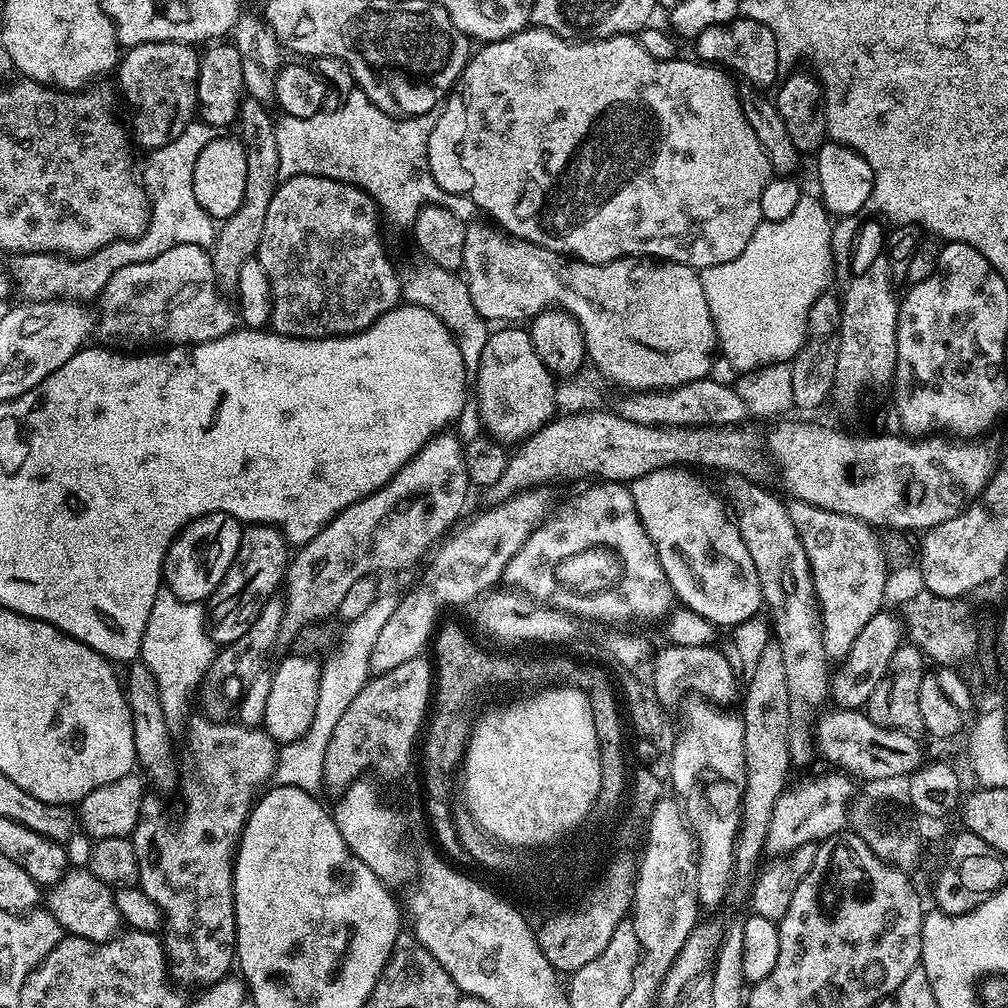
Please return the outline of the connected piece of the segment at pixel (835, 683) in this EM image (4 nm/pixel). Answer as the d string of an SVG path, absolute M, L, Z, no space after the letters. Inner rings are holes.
M882 610L866 622L862 634L854 638L854 646L839 661L840 668L831 673L830 676L830 700L840 710L860 710L867 705L870 694L882 682L886 670L890 666L892 656L900 649L902 643L902 624L895 615L892 616L888 610ZM893 616L893 617L892 617ZM836 703L836 704L835 704Z

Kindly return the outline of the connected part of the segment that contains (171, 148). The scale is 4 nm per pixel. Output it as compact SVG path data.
M193 122L186 126L186 130L182 130L182 134L178 134L178 138L174 138L174 142L157 148L151 153L152 164L156 167L156 184L160 189L157 190L156 196L154 192L154 195L151 197L150 219L148 228L143 236L137 236L134 240L115 240L114 243L107 244L105 248L95 252L93 256L69 258L57 256L51 252L21 252L13 255L9 259L12 261L9 262L6 272L10 277L11 283L14 285L15 291L17 288L24 295L21 297L28 302L46 302L47 300L95 301L99 297L100 291L106 286L106 282L110 282L110 278L114 278L114 274L118 274L118 270L122 270L122 266L130 266L138 262L152 260L158 254L170 250L170 246L197 244L199 248L211 249L216 241L218 224L198 204L198 200L194 196L194 186L192 183L194 182L195 163L198 162L198 156L202 153L203 148L213 140L213 137L214 132L211 127Z

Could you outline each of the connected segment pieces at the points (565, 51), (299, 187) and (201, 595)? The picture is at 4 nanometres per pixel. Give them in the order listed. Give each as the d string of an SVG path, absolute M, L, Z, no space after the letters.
M529 26L524 31L507 36L505 40L493 40L485 43L483 46L471 53L468 65L465 66L468 72L468 144L464 144L464 160L468 160L468 168L472 168L472 176L476 179L476 197L472 199L476 203L477 209L481 213L492 212L491 219L499 227L503 228L509 236L517 236L526 242L534 242L538 246L546 246L555 252L562 252L569 258L585 260L591 264L609 264L611 260L623 260L626 256L635 256L637 258L655 258L661 262L671 262L690 266L697 270L709 268L710 266L722 266L722 262L730 262L746 250L746 242L754 234L754 230L764 220L762 214L762 190L765 189L767 182L773 179L774 173L770 162L766 158L766 150L762 150L762 142L758 142L758 137L754 135L754 130L750 130L750 122L746 122L746 114L742 114L740 105L740 94L737 85L732 85L733 77L725 69L703 62L697 62L695 59L683 60L655 60L642 50L639 39L635 35L626 36L608 36L605 40L586 40L583 42L569 42L561 40L550 30Z
M295 176L283 181L276 189L270 200L269 209L266 210L266 224L262 229L258 259L262 270L266 270L266 278L270 278L270 290L272 291L272 323L271 331L277 336L297 336L300 340L324 340L328 336L351 336L354 332L360 332L368 328L382 314L386 314L391 308L401 303L400 276L398 268L392 265L384 244L380 241L380 224L376 201L368 196L361 188L347 184L341 180L331 180L325 176Z
M225 512L206 514L180 529L164 559L163 583L186 602L204 602L216 592L240 545L241 521Z

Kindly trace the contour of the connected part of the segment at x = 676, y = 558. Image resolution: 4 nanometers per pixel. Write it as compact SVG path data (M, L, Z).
M684 466L660 468L631 481L634 506L650 542L656 548L658 558L662 562L662 570L670 582L675 599L683 607L694 610L694 614L702 614L702 618L706 618L712 624L735 626L761 611L758 570L750 559L750 550L746 550L746 542L742 542L742 534L735 519L730 515L729 505L722 496L720 501L719 494L702 477L695 476L692 472L695 471Z

